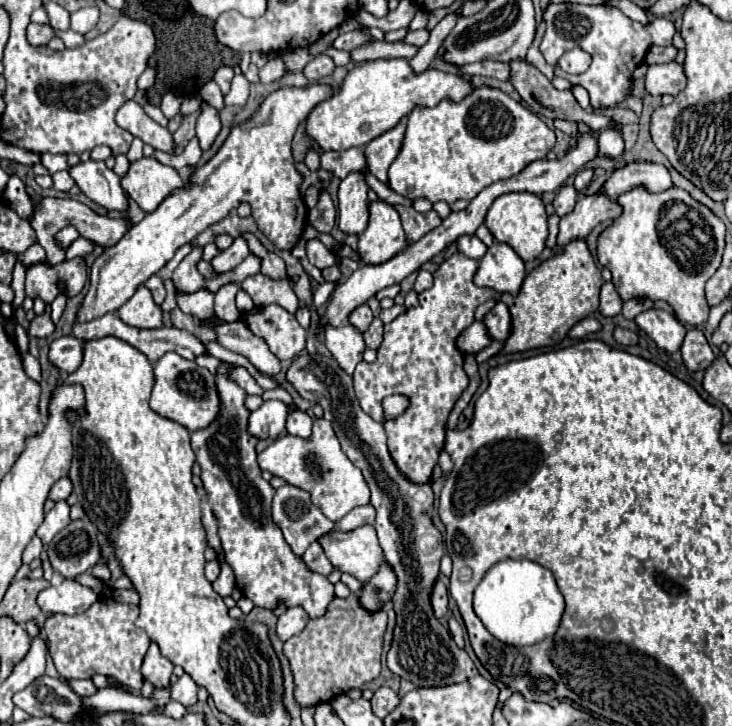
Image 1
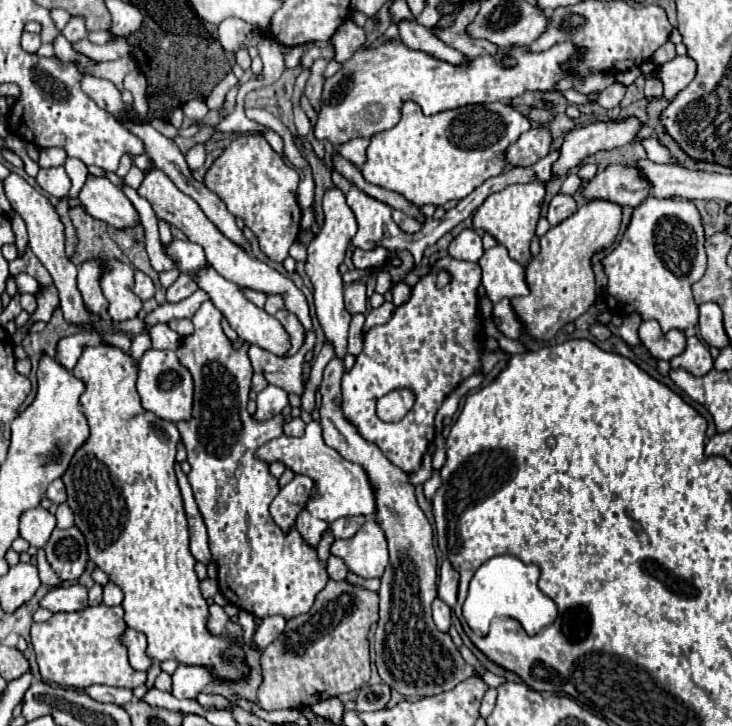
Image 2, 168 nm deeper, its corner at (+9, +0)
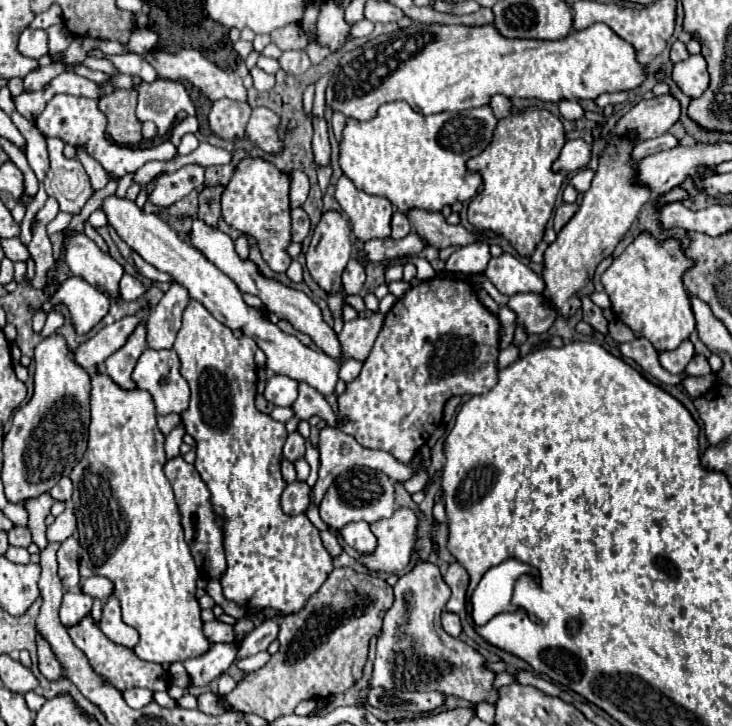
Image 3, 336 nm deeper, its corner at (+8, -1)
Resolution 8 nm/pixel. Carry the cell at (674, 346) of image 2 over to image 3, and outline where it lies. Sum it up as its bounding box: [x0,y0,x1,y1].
[660,340,694,374]

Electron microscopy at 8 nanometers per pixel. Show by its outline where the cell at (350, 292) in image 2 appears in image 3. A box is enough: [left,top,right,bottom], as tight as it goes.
[342,258,366,294]

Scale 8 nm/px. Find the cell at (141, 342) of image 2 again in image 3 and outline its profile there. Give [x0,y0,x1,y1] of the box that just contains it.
[104,322,144,390]

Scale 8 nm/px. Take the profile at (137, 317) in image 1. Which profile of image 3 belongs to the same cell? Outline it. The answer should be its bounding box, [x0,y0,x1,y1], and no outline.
[62,232,122,298]

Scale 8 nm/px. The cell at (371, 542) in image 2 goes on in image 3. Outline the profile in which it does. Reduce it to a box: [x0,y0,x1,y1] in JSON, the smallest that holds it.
[360,508,416,572]

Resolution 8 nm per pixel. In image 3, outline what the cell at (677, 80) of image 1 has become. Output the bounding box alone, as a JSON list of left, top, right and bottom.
[674,56,710,98]

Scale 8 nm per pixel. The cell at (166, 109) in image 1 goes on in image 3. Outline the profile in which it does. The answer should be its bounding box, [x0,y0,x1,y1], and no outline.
[178,134,198,154]

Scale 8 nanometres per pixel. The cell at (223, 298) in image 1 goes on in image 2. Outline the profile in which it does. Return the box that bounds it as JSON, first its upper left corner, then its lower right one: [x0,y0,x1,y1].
[177,301,327,619]

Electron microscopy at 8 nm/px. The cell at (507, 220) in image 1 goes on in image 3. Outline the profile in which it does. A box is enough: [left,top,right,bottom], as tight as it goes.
[466,108,566,256]

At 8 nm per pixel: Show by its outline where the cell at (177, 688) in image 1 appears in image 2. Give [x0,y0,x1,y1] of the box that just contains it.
[173,665,211,699]

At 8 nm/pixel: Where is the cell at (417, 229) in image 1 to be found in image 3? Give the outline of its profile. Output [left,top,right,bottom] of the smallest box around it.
[390,212,410,240]

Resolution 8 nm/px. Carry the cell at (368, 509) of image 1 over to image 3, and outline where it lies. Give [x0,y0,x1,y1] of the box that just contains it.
[340,522,378,554]

